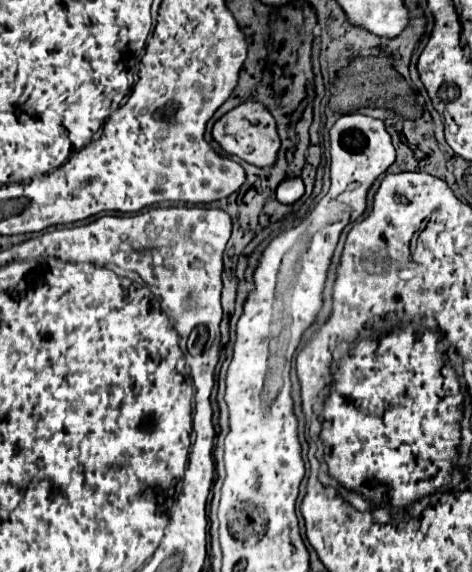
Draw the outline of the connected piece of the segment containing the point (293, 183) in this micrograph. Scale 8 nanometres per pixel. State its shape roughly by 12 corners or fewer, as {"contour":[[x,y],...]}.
{"contour":[[287,178],[277,186],[277,200],[293,204],[303,196],[301,178]]}

